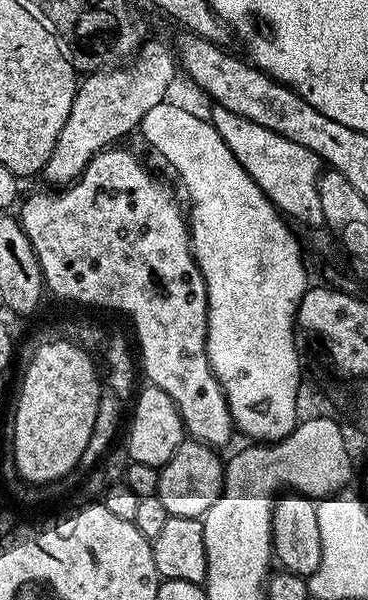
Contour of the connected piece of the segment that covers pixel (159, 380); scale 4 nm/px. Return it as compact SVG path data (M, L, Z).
M110 146L93 156L80 178L67 184L61 195L36 191L28 200L25 198L19 204L18 218L34 245L47 290L84 307L105 307L129 315L140 338L138 359L144 362L145 380L174 400L185 432L195 442L221 449L234 436L234 424L228 398L208 360L208 293L192 255L190 227L185 212L183 215L176 204L175 193L159 187L147 165L120 146Z

